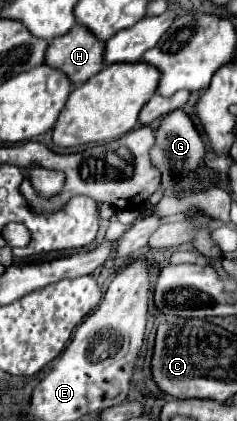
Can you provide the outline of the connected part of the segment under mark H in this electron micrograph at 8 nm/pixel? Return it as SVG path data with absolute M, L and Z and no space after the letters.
M77 25L73 31L49 43L45 61L63 71L77 87L101 71L101 55L105 55L105 43L91 31L85 31L85 27Z

